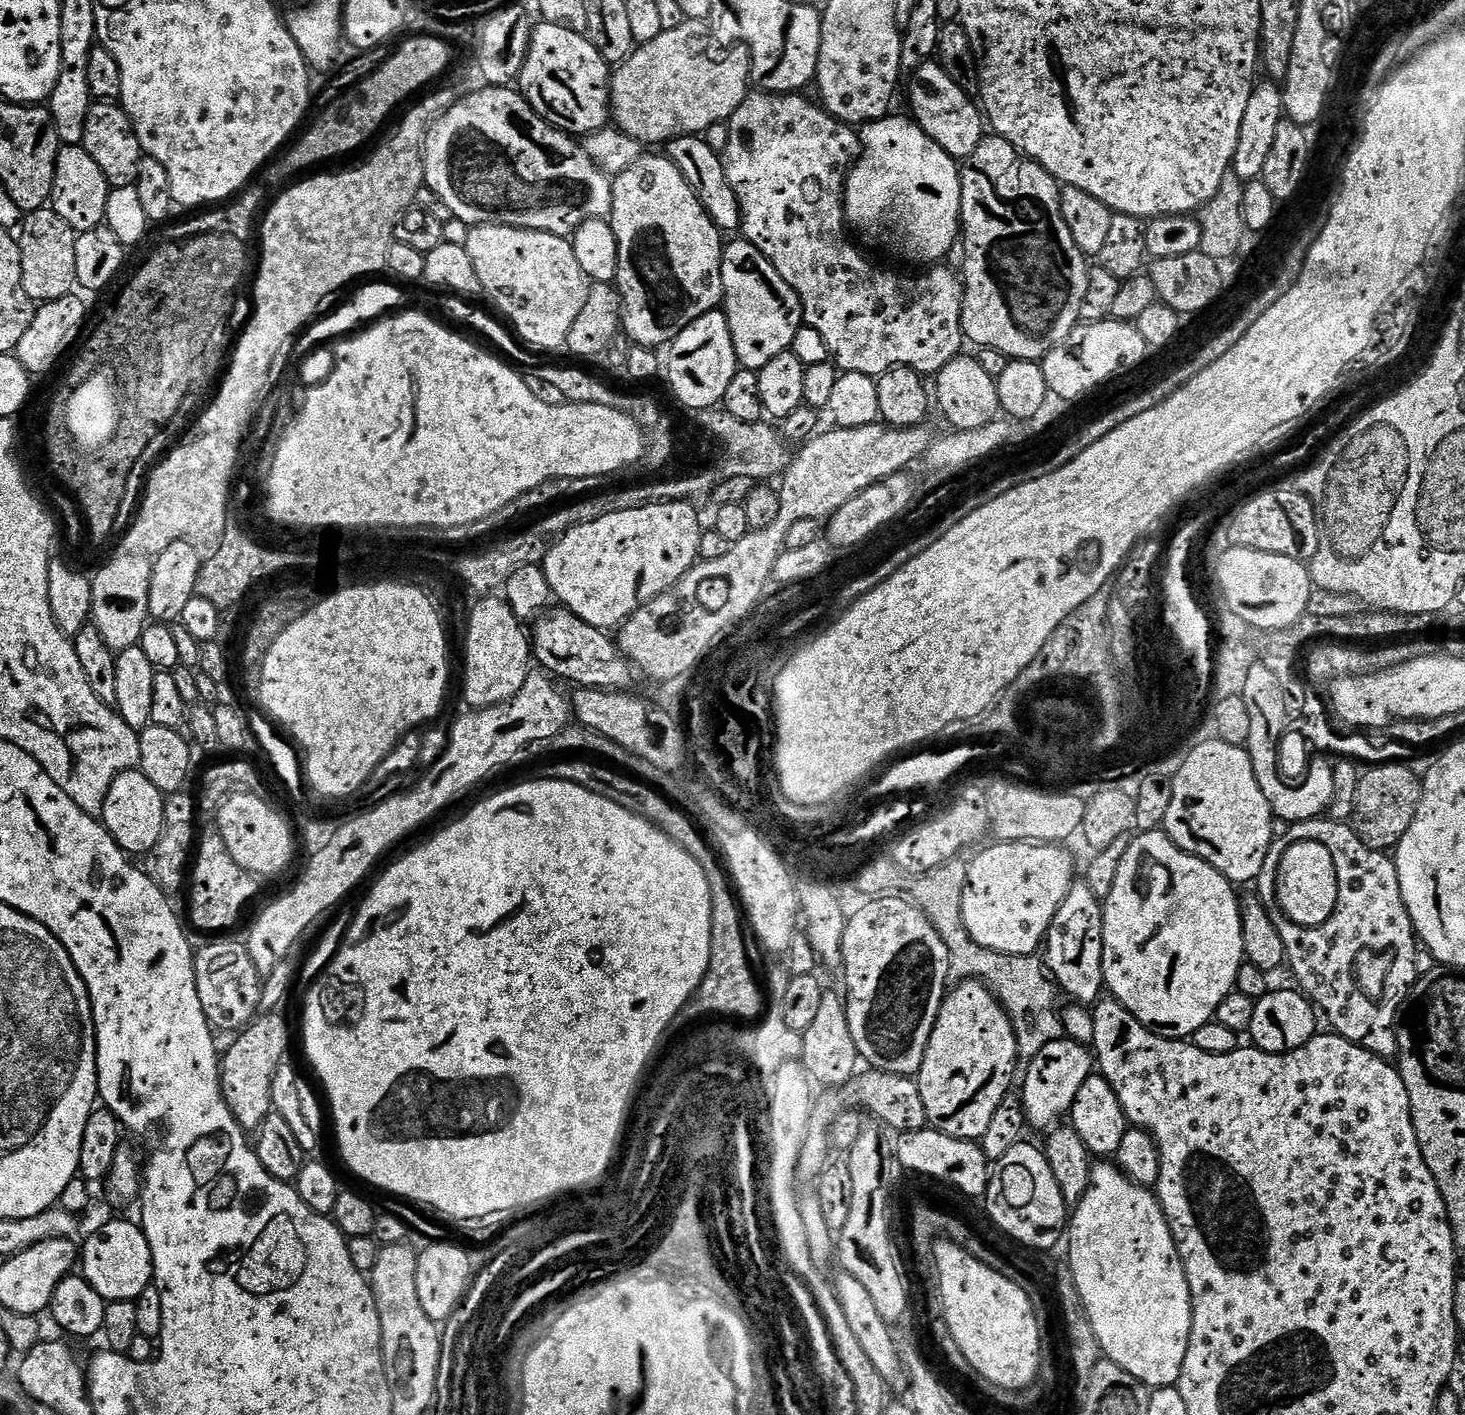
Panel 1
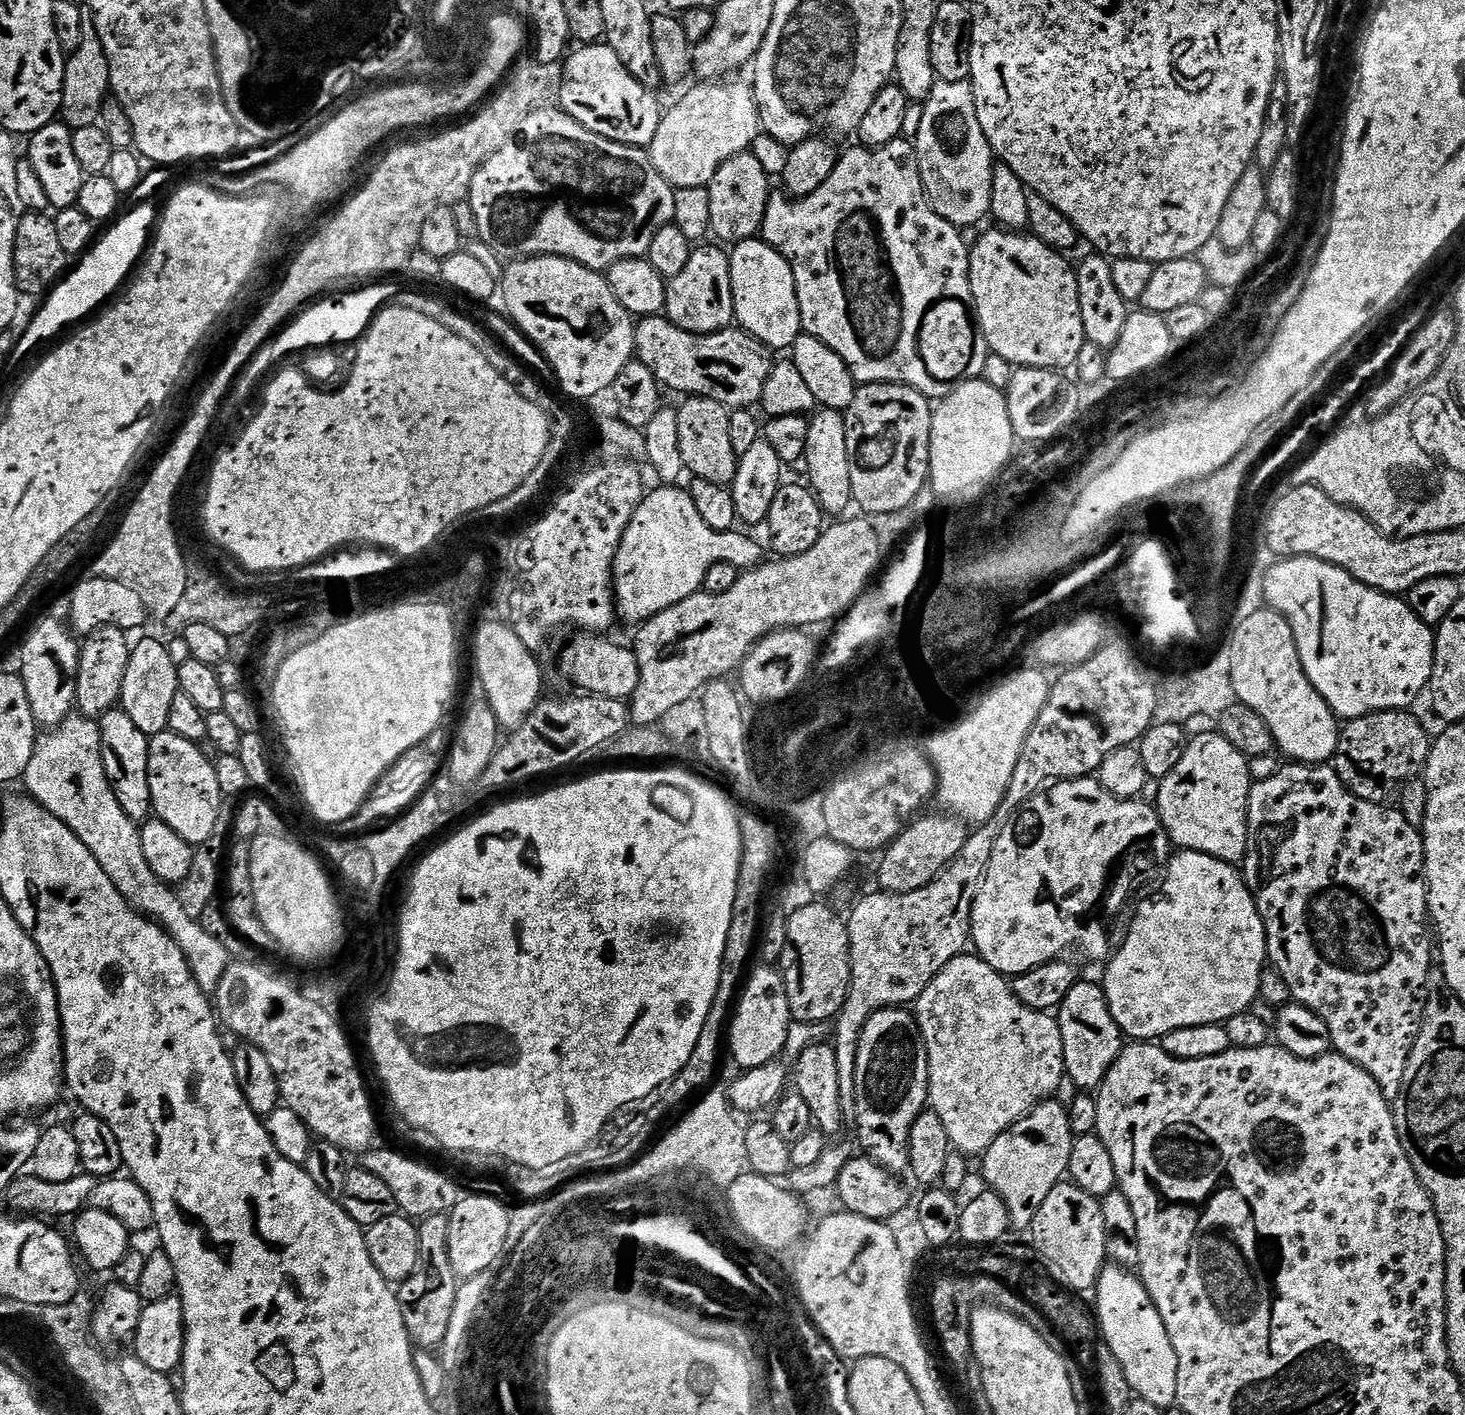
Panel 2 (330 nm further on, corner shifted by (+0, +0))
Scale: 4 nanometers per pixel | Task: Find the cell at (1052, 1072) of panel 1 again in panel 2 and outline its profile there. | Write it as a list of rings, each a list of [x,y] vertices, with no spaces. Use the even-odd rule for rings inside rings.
[[[1049,1098],[1037,1104],[1017,1124],[1006,1129],[984,1151],[984,1180],[988,1183],[985,1185],[1006,1202],[1013,1229],[1031,1229],[1038,1210],[1042,1210],[1042,1202],[1046,1202],[1050,1195],[1050,1190],[1054,1190],[1054,1186],[1058,1186],[1068,1176],[1073,1145],[1069,1109],[1065,1105],[1063,1108],[1056,1098]]]

